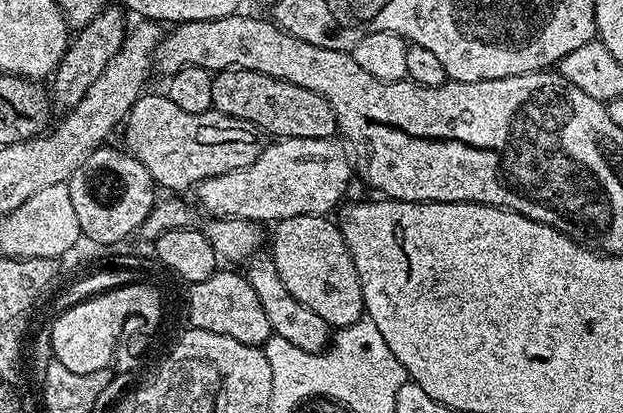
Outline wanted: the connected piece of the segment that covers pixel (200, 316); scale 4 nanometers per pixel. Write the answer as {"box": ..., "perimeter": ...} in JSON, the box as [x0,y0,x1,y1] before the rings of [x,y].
{"box":[187,271,272,346],"perimeter":[[[216,271],[204,281],[196,281],[190,286],[191,294],[187,297],[187,317],[190,328],[201,331],[213,331],[217,335],[229,335],[237,343],[264,346],[272,337],[269,319],[265,319],[265,307],[257,299],[257,291],[247,282],[246,276],[239,273]]]}

